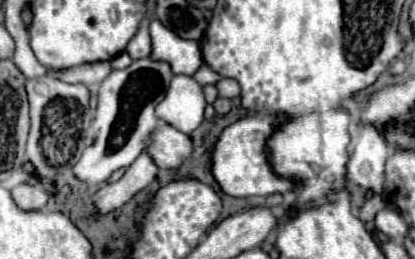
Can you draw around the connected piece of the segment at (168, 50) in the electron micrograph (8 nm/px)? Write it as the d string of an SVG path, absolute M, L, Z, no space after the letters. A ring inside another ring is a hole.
M158 18L150 22L150 36L152 36L152 60L164 60L172 66L174 74L194 76L200 66L204 64L200 44L194 40L182 40L172 30L166 30Z

